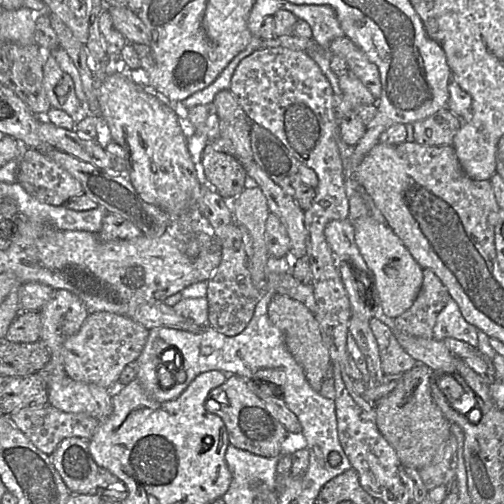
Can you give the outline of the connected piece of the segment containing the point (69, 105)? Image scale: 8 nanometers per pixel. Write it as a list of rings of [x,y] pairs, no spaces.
[[[49,53],[43,67],[43,86],[52,108],[70,116],[77,112],[81,101],[74,90],[74,81]]]

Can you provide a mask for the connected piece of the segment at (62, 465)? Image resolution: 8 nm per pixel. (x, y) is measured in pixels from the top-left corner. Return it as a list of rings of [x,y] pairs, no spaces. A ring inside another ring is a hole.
[[[63,439],[50,455],[52,463],[71,494],[88,494],[122,501],[127,496],[125,484],[108,470],[98,466],[89,452],[89,439]]]

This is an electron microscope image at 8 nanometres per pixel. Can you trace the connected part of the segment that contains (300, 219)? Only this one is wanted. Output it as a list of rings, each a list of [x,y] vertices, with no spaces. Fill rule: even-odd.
[[[254,162],[242,165],[247,172],[248,178],[265,195],[270,213],[277,216],[285,227],[291,242],[290,255],[296,258],[306,256],[308,236],[304,224],[305,210]]]

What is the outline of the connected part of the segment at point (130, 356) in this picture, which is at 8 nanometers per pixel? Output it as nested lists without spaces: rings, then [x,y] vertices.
[[[109,312],[89,313],[80,329],[66,339],[62,348],[63,372],[75,381],[95,384],[112,389],[123,370],[139,357],[148,337],[149,330],[131,318]]]

